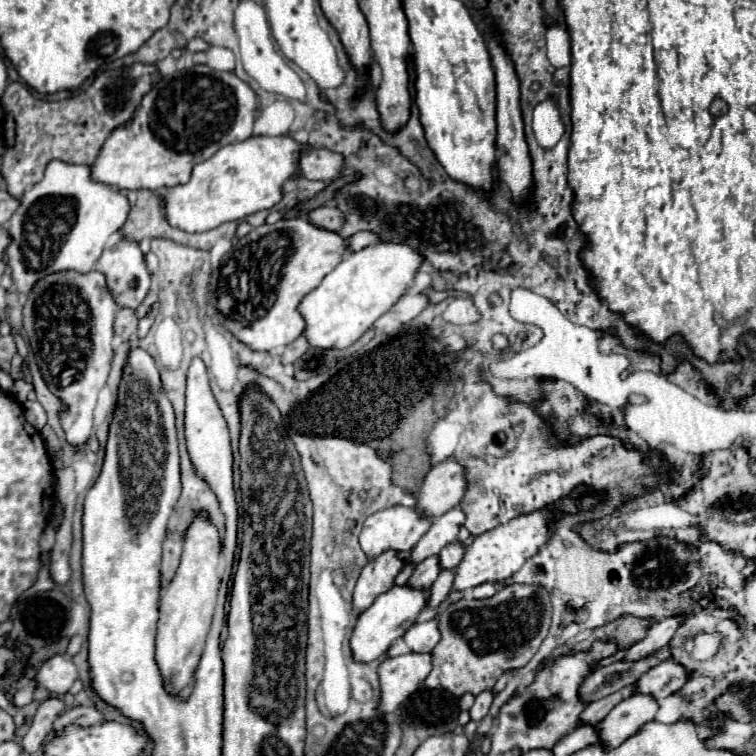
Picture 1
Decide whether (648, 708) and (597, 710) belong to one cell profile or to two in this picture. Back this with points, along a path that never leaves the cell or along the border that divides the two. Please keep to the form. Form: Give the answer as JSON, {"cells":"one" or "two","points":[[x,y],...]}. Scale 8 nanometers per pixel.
{"cells":"two","points":[[597,725],[601,720],[605,719],[605,716],[619,702],[623,702],[623,700],[627,700],[627,698],[631,698],[631,696],[637,693]]}

